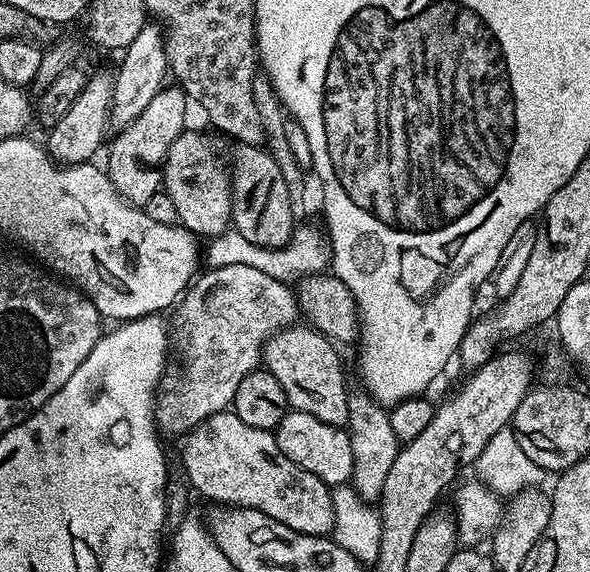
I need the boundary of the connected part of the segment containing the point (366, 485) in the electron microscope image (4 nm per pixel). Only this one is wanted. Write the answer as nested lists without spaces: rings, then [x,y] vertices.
[[[348,389],[347,407],[349,416],[345,429],[351,435],[353,448],[353,472],[350,485],[356,494],[363,497],[363,501],[375,504],[378,503],[381,492],[385,488],[389,468],[393,468],[393,460],[397,460],[401,443],[398,436],[393,433],[390,413],[380,406],[366,390]]]

